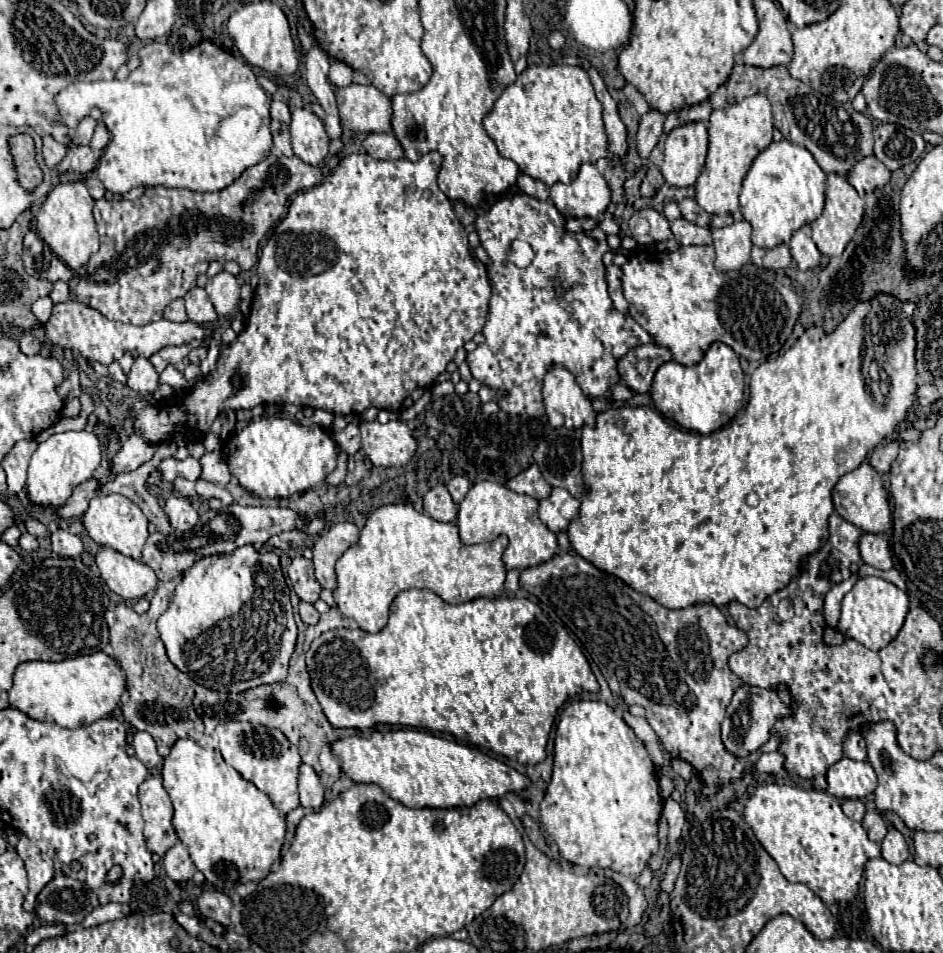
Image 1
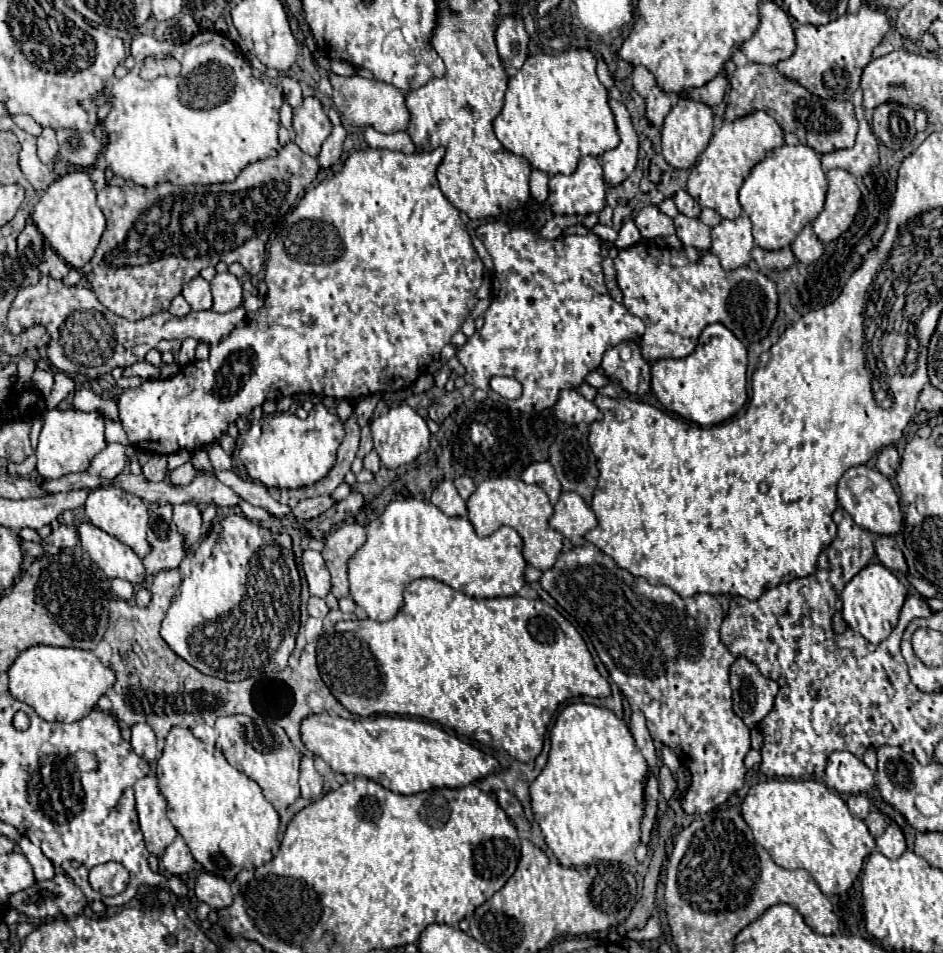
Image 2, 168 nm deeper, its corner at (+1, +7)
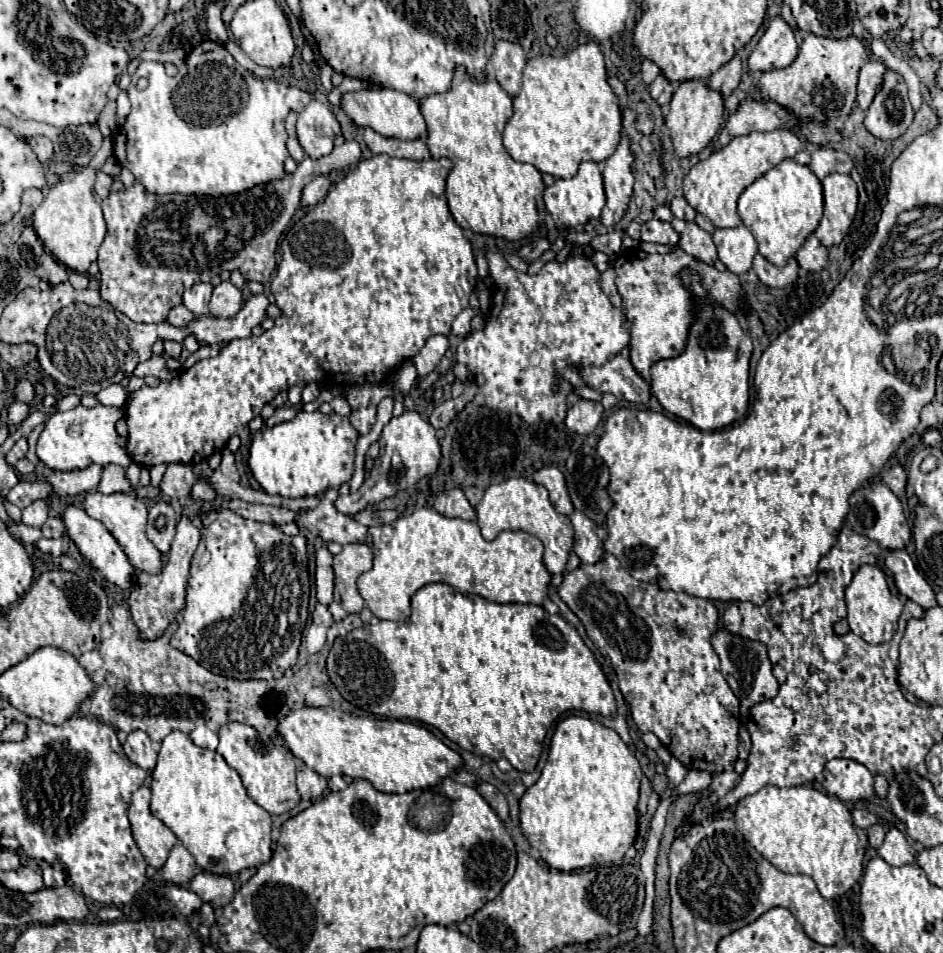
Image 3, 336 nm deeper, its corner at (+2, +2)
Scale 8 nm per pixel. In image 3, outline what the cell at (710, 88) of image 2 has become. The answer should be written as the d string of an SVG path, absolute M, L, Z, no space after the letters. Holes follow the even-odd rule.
M736 55L732 57L732 61L728 61L726 65L722 65L710 79L708 85L716 91L722 93L722 97L730 97L732 91L738 87L740 83L740 75L742 75L742 59Z

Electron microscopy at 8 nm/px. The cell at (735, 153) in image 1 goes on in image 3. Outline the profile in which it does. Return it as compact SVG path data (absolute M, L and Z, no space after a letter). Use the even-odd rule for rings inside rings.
M774 129L770 133L754 131L744 137L734 137L724 149L714 151L706 161L700 161L690 169L690 173L684 177L684 197L700 215L708 217L714 227L736 227L742 223L736 211L740 193L768 169L794 157L804 147L806 143L796 133L786 129Z

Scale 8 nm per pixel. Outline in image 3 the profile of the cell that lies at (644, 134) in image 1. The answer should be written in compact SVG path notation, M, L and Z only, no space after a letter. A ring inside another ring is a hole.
M658 75L656 79L654 79L654 83L650 85L650 95L652 95L652 99L656 101L656 103L660 103L660 105L664 105L664 103L670 103L670 99L672 99L672 95L674 95L674 83L670 83L664 75Z

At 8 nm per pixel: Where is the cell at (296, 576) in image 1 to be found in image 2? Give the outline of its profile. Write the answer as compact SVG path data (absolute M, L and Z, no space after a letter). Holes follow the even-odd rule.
M305 550L301 556L301 568L309 584L309 594L325 598L331 588L331 578L329 578L329 572L325 568L321 554L315 550Z

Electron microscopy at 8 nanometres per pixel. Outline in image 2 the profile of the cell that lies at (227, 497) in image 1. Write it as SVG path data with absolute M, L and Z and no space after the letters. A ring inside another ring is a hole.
M241 500L238 506L243 514L250 520L267 521L272 518L272 515L270 517L270 514L265 509L261 507L254 507L244 500Z

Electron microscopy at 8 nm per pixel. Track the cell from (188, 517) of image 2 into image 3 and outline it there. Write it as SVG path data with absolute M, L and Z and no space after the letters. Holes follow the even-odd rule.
M184 517L178 525L176 525L176 537L172 541L170 547L170 555L168 555L168 563L162 569L160 575L148 575L148 573L138 573L136 577L136 585L130 593L128 605L130 605L130 615L134 625L138 627L140 639L144 641L154 641L156 637L160 637L166 627L176 619L176 615L184 609L186 603L186 585L188 585L188 569L190 569L190 561L192 555L198 547L200 541L200 531L198 527L194 527L190 523L188 517Z

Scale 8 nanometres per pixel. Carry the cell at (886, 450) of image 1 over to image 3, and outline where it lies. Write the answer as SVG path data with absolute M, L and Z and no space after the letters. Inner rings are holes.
M892 465L884 475L882 475L884 483L898 495L898 497L904 497L906 495L906 471L902 465Z

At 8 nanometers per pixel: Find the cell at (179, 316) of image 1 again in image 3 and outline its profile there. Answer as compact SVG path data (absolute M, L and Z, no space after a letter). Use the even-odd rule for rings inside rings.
M184 305L174 307L174 309L170 311L170 315L168 315L168 323L174 325L174 327L186 327L192 319L194 319L194 313L188 311Z

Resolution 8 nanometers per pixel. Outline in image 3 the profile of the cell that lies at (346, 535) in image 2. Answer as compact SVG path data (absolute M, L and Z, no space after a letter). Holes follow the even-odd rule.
M364 543L344 545L342 553L334 555L334 601L338 601L348 613L360 613L364 603L356 587L356 579L372 569L372 549Z

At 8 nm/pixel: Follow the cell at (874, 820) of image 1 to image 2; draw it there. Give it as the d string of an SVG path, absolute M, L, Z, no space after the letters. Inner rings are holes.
M873 810L867 818L865 818L865 824L867 824L867 828L869 828L869 832L877 838L877 836L881 836L881 832L885 830L885 826L887 826L887 822L885 822L885 818L883 818L883 814L881 812L877 812L877 810Z

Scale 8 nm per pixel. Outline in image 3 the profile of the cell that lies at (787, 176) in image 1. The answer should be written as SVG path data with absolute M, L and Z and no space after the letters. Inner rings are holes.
M784 159L760 179L756 179L738 199L738 215L742 223L754 233L758 251L770 261L786 265L796 255L810 233L816 231L822 217L822 183L808 165L798 165L794 159Z

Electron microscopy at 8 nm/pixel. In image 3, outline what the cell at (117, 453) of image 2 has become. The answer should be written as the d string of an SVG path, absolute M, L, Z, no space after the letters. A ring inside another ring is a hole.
M90 465L88 469L78 469L72 473L50 473L46 483L52 485L52 493L58 497L74 497L96 489L102 475L100 465Z

